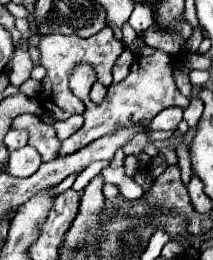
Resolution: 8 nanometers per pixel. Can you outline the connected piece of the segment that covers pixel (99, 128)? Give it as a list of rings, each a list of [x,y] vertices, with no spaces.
[[[155,50],[151,56],[137,54],[133,64],[131,64],[129,76],[123,82],[109,86],[107,96],[103,98],[103,102],[99,106],[93,104],[91,100],[85,100],[85,106],[87,106],[87,110],[85,110],[83,128],[63,142],[59,156],[73,154],[75,150],[87,146],[95,138],[103,138],[103,134],[113,134],[115,130],[119,130],[123,126],[131,126],[131,124],[149,126],[149,122],[155,118],[155,114],[159,114],[163,108],[169,108],[169,106],[187,108],[189,98],[183,96],[175,86],[171,54],[167,54],[163,50]]]

